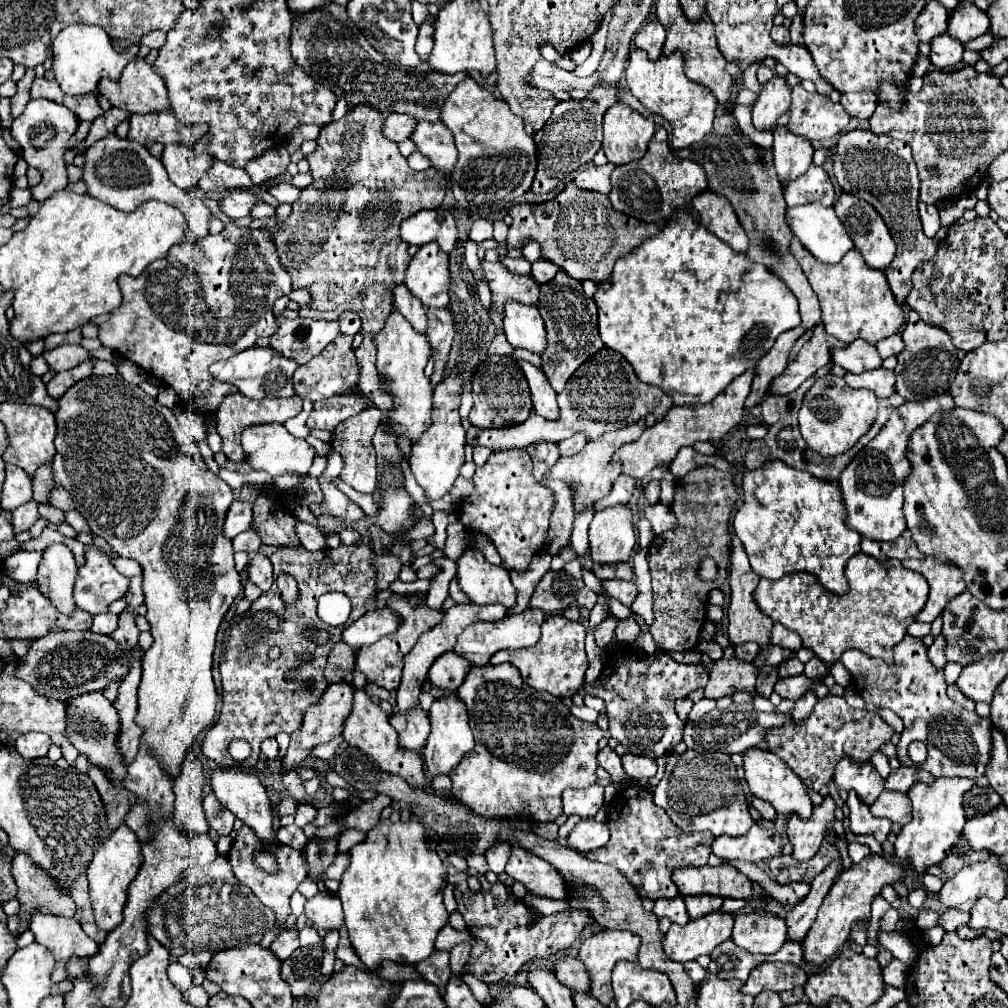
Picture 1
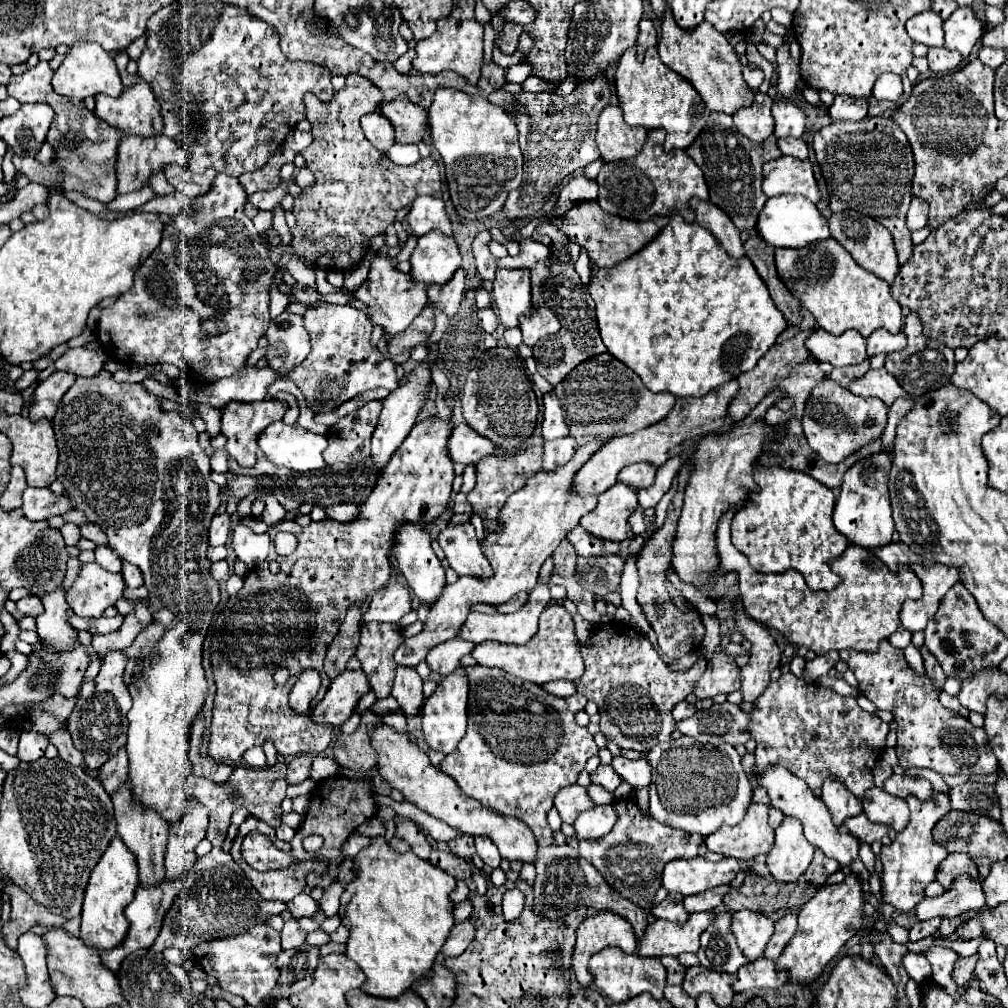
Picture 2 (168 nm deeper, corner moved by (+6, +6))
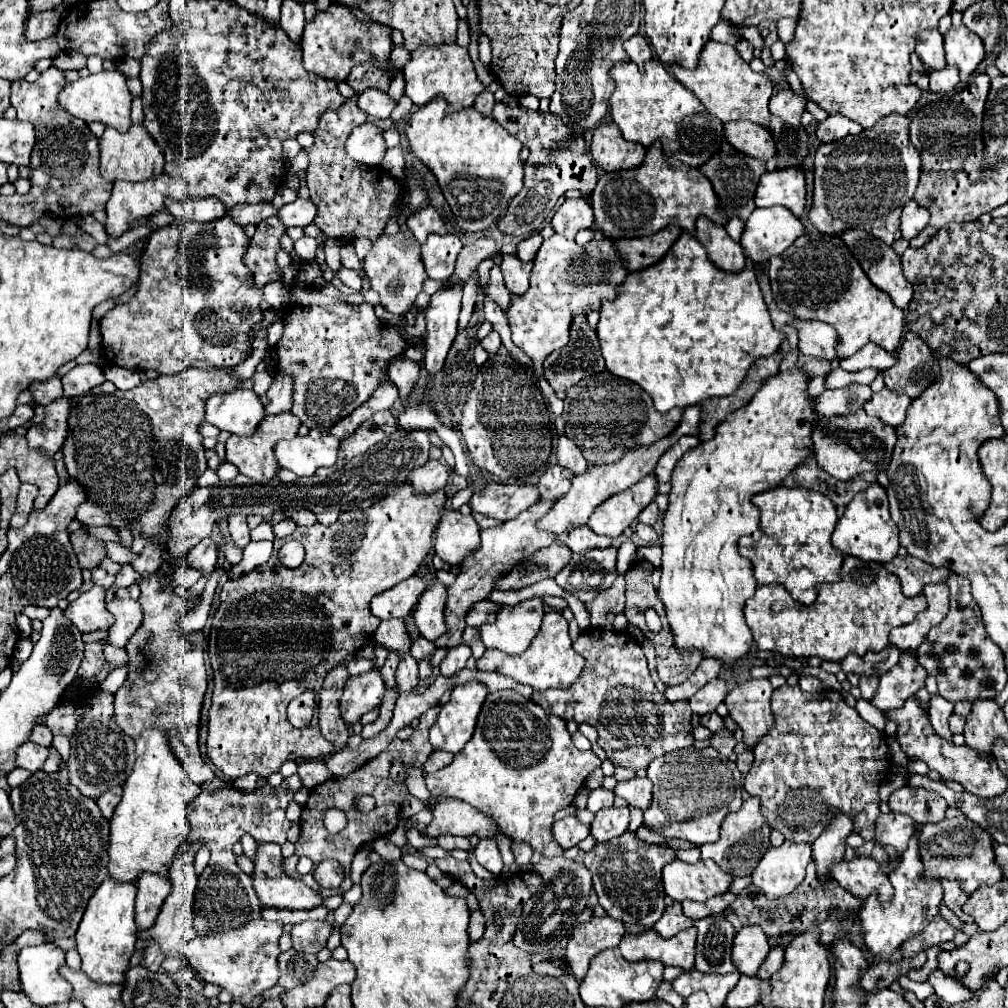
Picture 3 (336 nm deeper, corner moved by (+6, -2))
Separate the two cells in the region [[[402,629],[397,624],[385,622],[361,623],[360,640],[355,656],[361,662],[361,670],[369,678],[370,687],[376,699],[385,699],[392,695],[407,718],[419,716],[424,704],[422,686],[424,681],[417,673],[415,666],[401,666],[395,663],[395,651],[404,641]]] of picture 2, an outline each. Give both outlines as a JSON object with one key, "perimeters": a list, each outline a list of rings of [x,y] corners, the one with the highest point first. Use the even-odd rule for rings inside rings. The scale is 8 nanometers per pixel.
{"perimeters":[[[[385,622],[361,623],[360,640],[358,640],[355,656],[361,662],[361,670],[369,678],[370,687],[376,695],[376,699],[385,699],[392,693],[396,665],[394,660],[395,651],[404,641],[402,629],[397,624]]],[[[396,665],[396,676],[391,695],[407,718],[419,716],[424,704],[422,686],[424,681],[417,673],[415,666]]]]}

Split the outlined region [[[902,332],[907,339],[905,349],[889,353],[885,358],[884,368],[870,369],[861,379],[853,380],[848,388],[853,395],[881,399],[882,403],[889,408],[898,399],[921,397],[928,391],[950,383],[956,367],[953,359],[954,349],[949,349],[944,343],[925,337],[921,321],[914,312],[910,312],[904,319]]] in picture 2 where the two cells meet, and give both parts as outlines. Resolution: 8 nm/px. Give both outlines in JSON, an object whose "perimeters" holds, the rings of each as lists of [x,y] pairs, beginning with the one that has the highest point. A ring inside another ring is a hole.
{"perimeters":[[[[910,312],[904,319],[902,328],[907,339],[905,349],[889,353],[885,358],[884,368],[897,379],[899,385],[907,391],[910,398],[921,397],[928,391],[936,390],[950,383],[956,362],[954,361],[954,349],[949,349],[944,343],[925,337],[922,332],[922,324],[917,314]]],[[[885,368],[866,371],[861,379],[853,380],[848,390],[859,397],[881,399],[888,408],[898,399],[910,399],[907,391]]]]}

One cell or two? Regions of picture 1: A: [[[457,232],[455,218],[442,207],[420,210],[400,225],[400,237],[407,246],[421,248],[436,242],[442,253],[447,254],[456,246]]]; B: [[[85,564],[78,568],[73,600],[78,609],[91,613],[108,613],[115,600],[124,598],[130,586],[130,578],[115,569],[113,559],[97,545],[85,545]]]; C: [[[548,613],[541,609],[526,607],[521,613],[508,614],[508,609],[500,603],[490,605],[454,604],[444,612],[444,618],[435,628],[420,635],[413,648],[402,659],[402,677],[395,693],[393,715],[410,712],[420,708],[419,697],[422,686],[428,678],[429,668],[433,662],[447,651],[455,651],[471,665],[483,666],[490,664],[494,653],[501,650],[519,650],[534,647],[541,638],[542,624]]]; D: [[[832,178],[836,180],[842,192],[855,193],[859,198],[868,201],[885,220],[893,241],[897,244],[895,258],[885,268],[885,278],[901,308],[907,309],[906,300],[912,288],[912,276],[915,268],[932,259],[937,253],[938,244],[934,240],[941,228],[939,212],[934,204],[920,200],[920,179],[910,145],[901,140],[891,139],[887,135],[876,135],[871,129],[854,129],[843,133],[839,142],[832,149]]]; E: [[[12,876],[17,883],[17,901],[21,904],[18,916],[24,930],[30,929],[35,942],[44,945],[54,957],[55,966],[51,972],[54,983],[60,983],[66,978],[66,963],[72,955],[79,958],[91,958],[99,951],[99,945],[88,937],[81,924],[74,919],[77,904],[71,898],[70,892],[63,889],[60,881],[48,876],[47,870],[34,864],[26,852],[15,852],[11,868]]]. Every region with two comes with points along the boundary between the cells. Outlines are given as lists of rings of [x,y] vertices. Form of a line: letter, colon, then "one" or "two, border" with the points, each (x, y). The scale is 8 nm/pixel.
A: one
B: one
C: two, border (508, 614), (496, 621), (479, 620), (473, 622), (456, 638), (452, 650)
D: two, border (920, 200), (917, 204), (917, 209), (922, 231), (927, 236), (933, 238)
E: two, border (73, 917), (36, 910), (31, 915), (28, 928)

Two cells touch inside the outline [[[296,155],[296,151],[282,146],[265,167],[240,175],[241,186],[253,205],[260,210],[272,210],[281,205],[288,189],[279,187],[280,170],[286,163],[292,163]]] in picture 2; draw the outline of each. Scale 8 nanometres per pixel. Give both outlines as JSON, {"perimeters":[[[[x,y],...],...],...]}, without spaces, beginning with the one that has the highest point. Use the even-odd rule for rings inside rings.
{"perimeters":[[[[282,146],[271,157],[271,160],[257,171],[251,171],[244,175],[240,175],[239,181],[246,195],[250,196],[254,193],[265,192],[277,188],[280,183],[280,170],[286,163],[292,163],[297,155],[296,151],[286,149]]],[[[285,187],[273,188],[273,190],[254,193],[248,196],[248,200],[253,203],[260,210],[272,210],[278,205],[281,205],[281,201],[285,199],[288,189]]]]}

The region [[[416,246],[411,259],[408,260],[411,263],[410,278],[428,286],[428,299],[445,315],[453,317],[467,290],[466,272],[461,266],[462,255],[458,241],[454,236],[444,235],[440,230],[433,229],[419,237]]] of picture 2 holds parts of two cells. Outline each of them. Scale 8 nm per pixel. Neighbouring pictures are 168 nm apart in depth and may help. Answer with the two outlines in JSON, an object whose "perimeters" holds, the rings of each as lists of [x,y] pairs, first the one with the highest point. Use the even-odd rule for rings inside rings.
{"perimeters":[[[[433,229],[417,240],[411,259],[410,278],[423,285],[444,286],[461,266],[462,255],[454,236]]],[[[460,266],[449,282],[444,283],[444,286],[428,286],[426,294],[440,311],[451,318],[457,313],[466,290],[466,272]]]]}

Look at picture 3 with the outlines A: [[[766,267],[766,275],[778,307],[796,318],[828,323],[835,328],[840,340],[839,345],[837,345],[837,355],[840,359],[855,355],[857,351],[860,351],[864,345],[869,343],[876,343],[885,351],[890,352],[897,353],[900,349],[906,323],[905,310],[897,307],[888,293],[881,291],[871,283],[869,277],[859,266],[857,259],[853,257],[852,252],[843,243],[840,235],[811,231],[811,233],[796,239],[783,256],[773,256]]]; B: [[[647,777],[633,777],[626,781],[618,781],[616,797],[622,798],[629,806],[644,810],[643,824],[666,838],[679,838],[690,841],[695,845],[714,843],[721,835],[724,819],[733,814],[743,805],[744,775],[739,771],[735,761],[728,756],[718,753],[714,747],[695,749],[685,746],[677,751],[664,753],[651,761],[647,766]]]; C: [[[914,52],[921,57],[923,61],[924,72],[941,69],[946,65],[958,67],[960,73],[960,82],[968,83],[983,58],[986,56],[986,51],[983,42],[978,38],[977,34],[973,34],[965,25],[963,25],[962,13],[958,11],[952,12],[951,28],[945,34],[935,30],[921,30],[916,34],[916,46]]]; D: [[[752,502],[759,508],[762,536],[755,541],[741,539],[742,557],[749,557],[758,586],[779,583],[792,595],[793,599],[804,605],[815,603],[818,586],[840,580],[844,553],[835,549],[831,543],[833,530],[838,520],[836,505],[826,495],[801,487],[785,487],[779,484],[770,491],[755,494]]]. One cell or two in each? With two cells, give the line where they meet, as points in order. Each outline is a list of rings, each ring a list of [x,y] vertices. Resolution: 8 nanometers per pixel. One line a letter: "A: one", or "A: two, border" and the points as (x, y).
A: one
B: two, border (647, 776), (651, 784), (651, 800), (644, 810)
C: two, border (944, 34), (943, 48), (946, 64)
D: one

